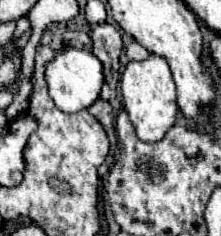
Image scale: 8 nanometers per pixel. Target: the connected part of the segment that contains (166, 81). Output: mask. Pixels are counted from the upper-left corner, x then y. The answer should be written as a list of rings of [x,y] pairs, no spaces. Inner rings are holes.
[[[152,54],[148,60],[130,62],[122,74],[122,96],[130,122],[134,124],[136,134],[142,142],[158,142],[174,126],[178,116],[176,86],[168,62],[162,56]]]

